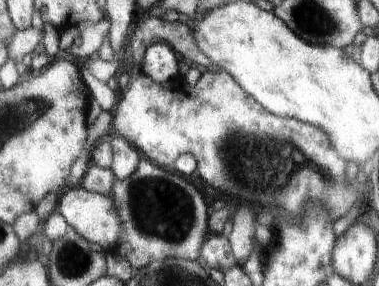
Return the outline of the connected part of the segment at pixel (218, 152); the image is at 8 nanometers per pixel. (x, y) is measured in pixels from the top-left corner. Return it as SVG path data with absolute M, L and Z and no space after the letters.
M209 69L206 70L200 76L196 85L187 84L184 77L176 77L175 80L166 81L166 83L158 83L154 81L150 76L146 76L142 73L139 77L136 77L130 81L128 90L125 91L120 103L118 103L117 113L113 119L112 133L120 135L131 142L136 149L140 151L142 156L151 158L152 161L156 161L158 165L164 168L166 165L172 167L173 163L178 158L178 153L190 153L192 157L196 157L196 163L198 163L197 171L206 181L214 187L232 195L232 197L238 197L238 199L244 199L244 201L254 201L254 203L260 203L260 205L276 205L284 211L290 211L294 217L302 218L305 215L305 206L307 202L313 200L316 204L323 206L327 213L330 214L332 224L340 217L344 217L358 201L358 183L356 181L348 181L346 179L346 163L348 161L342 161L338 157L338 153L332 149L332 144L328 134L315 125L284 116L277 116L276 114L270 113L267 109L259 104L248 94L242 86L229 74L226 70Z

